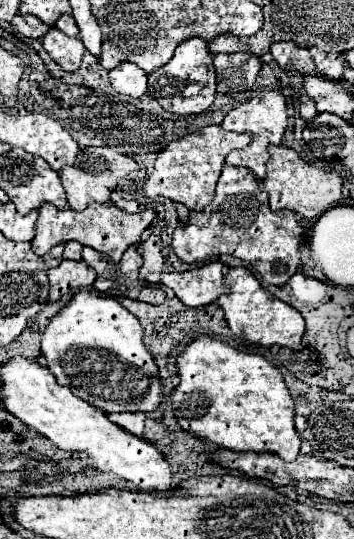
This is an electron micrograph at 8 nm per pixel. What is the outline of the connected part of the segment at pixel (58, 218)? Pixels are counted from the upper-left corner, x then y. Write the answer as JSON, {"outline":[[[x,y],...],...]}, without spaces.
{"outline":[[[45,203],[39,209],[39,219],[35,223],[37,233],[35,233],[35,239],[31,241],[31,247],[37,255],[47,255],[51,247],[55,247],[57,243],[65,243],[73,239],[73,241],[79,241],[81,245],[87,245],[105,253],[117,263],[121,255],[125,253],[125,249],[137,241],[139,233],[143,233],[149,227],[153,217],[155,217],[155,211],[139,211],[131,215],[121,211],[115,205],[103,205],[103,203],[89,203],[87,209],[79,213],[73,209],[57,209]]]}

